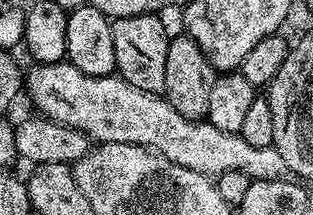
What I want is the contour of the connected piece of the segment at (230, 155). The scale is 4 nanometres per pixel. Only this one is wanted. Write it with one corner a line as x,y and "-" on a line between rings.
68,60
55,61
49,65
33,64
26,73
26,97
36,104
35,112
46,116
52,121
62,123
71,129
77,129
87,135
93,142
96,143
130,143
131,145
141,145
147,149
151,149
153,153
162,155
166,159
170,159
170,163
178,163
178,167
190,167
190,171
198,171
199,173
207,173
209,175
219,175
226,171
242,171
242,175
251,177
254,181
265,181
266,179
284,179
289,176
288,168
286,167
286,159
282,159
282,155
278,155
278,151
273,145
270,147
253,147
250,143
246,143
246,139
242,139
240,134
231,133
230,131
218,131
218,127
214,127
207,119
191,121
182,115
178,115
178,111
174,111
174,107
170,107
170,103
165,101
159,93
147,93
138,87
134,87
130,83
126,83
126,79
122,79
118,75
110,77
91,77
90,75
82,75
82,71
78,71
78,67
74,67

